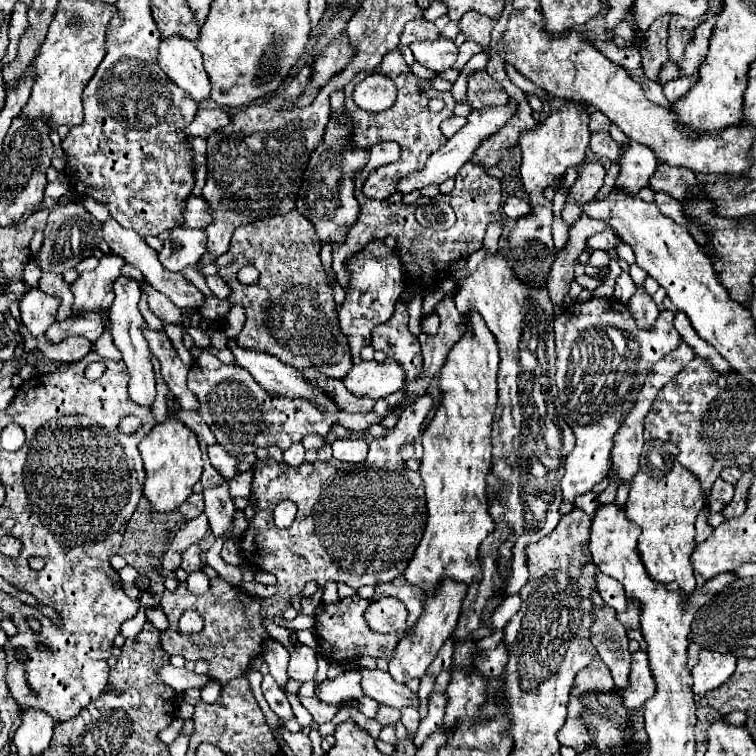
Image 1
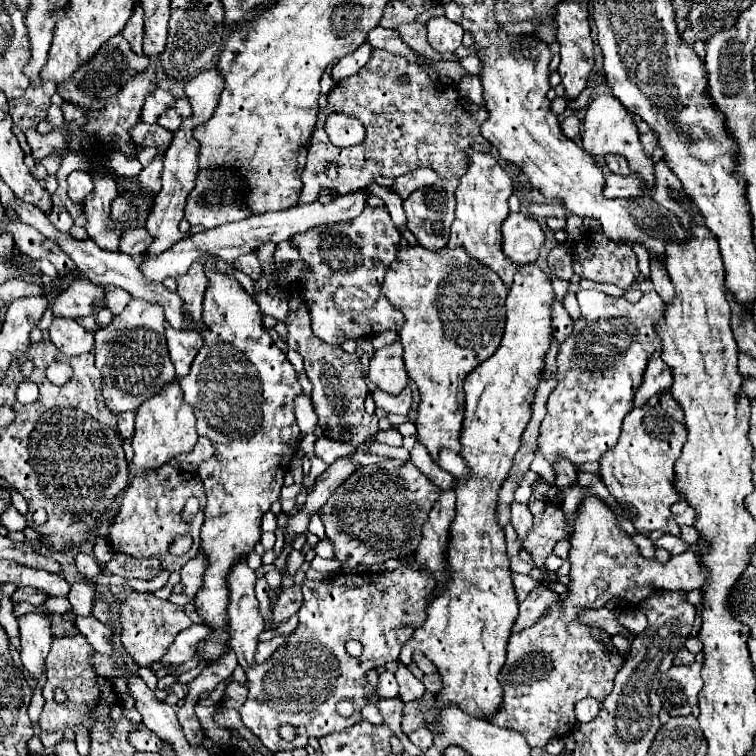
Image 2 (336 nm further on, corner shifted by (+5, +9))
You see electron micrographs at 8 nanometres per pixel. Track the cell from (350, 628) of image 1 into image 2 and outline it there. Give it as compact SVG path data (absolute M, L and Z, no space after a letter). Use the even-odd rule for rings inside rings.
M243 561L237 563L229 575L229 645L237 653L239 665L247 675L249 697L247 703L239 707L241 719L245 727L253 731L273 753L305 747L309 737L343 731L361 721L359 711L361 713L365 705L379 701L375 699L375 687L365 679L367 671L385 667L389 661L399 659L401 647L427 617L427 597L435 587L431 573L423 569L415 571L411 567L399 567L379 575L341 573L321 583L305 579L301 585L305 601L297 613L297 629L287 637L285 645L271 655L271 659L257 665L253 659L255 642L258 642L258 632L265 630L265 623L253 589L255 581L255 571ZM349 639L357 639L363 645L363 655L359 659L345 651L345 643ZM275 671L279 671L279 679L275 679ZM341 699L351 699L355 708L353 717L345 719L337 715L335 707ZM281 723L293 723L297 727L299 735L295 743L287 743L279 737Z

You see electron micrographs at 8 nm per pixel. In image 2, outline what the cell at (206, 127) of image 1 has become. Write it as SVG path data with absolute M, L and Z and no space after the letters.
M155 89L151 95L147 95L145 103L143 103L143 111L141 111L141 121L143 123L155 123L157 115L161 115L167 107L171 107L175 103L175 97L169 91L163 89Z

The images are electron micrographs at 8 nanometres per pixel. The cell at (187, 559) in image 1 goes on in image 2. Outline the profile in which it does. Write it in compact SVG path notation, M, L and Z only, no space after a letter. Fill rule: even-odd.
M165 463L163 467L157 467L155 471L141 471L141 473L137 473L133 479L131 479L131 483L129 483L129 487L125 489L125 493L121 495L121 507L119 507L119 513L115 515L115 519L113 519L113 523L111 523L111 527L109 527L109 545L111 545L111 549L113 549L113 553L125 553L125 555L131 555L131 557L135 557L135 559L147 559L147 557L157 557L159 561L161 561L161 565L163 565L163 569L167 569L167 571L181 571L181 567L189 561L189 559L193 559L195 555L197 555L197 549L199 549L199 527L203 525L203 509L199 509L199 513L191 519L191 523L189 521L185 521L183 519L183 505L185 505L185 501L189 499L189 497L197 497L199 499L199 503L201 503L201 507L205 505L205 491L203 491L203 483L201 483L201 479L197 477L197 475L189 475L189 473L185 473L185 471L181 471L179 467L171 467L171 463ZM177 533L181 533L181 535L191 535L193 537L193 545L191 545L191 549L189 549L189 555L185 555L185 557L173 557L173 555L169 555L169 551L167 551L167 547L173 543L173 537L177 535Z

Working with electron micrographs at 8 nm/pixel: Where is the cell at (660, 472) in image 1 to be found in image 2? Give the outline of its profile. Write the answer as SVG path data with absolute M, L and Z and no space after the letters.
M643 405L643 407L635 407L627 419L623 419L623 431L619 437L619 443L607 451L607 455L603 455L603 459L599 459L599 471L597 475L601 477L601 481L607 485L609 493L621 503L621 505L631 505L637 509L637 517L633 519L633 525L641 531L641 533L649 533L649 531L663 531L663 533L671 533L671 535L679 535L679 525L675 523L673 515L671 515L671 505L679 501L679 493L673 487L673 465L681 455L683 443L687 441L687 429L677 423L669 413L665 413L659 405Z

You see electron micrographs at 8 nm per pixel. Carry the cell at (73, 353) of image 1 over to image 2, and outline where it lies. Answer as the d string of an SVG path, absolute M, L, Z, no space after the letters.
M53 319L49 333L51 333L51 341L55 343L55 347L65 355L83 355L93 349L93 333L83 329L75 319Z

